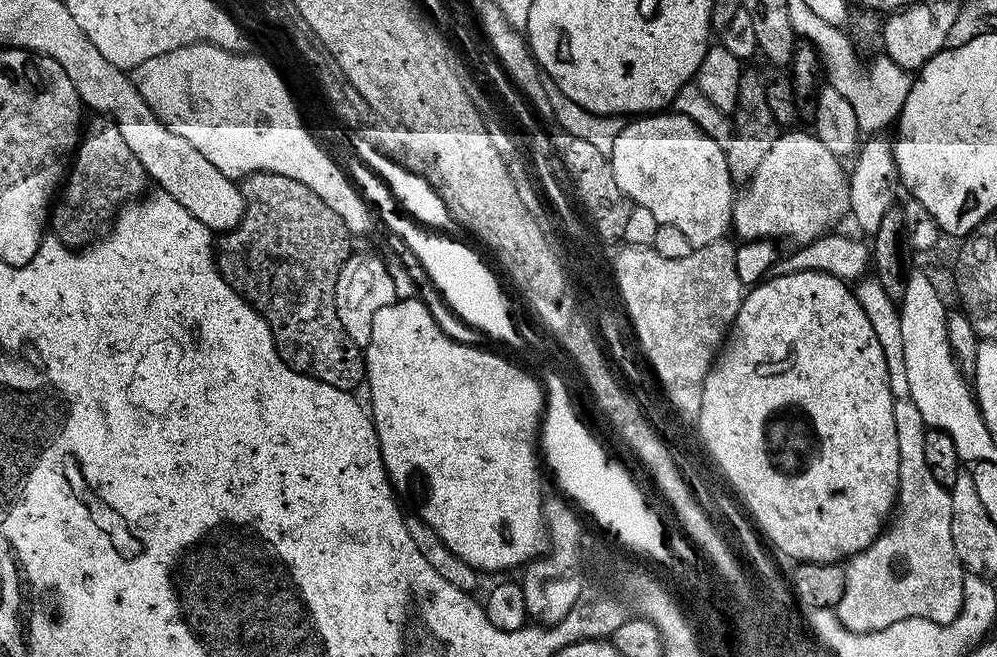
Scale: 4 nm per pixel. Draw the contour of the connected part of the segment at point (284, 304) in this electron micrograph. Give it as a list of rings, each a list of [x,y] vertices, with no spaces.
[[[254,172],[243,181],[242,191],[244,193],[244,216],[240,219],[240,225],[233,228],[231,232],[223,233],[219,237],[218,247],[215,249],[216,267],[220,275],[268,323],[278,354],[287,362],[289,368],[293,368],[295,372],[300,372],[304,376],[326,382],[343,392],[355,393],[356,387],[359,384],[361,387],[366,380],[366,356],[361,345],[354,343],[350,334],[346,334],[346,330],[342,330],[342,322],[338,322],[338,310],[336,309],[336,279],[342,266],[354,251],[354,245],[352,245],[354,236],[349,232],[346,222],[342,222],[342,218],[338,218],[338,214],[334,214],[334,210],[330,210],[330,206],[326,206],[326,202],[322,202],[322,198],[318,198],[318,194],[314,194],[311,184],[304,184],[301,180],[286,178],[282,174],[274,174],[273,172]]]

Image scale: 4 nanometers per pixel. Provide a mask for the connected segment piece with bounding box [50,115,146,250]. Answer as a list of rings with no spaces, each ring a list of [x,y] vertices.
[[[101,115],[92,119],[96,120],[89,124],[87,121],[66,183],[50,212],[51,231],[67,248],[77,250],[93,243],[111,225],[116,213],[145,191],[146,185],[144,167],[134,158],[130,146],[126,146],[115,122]]]

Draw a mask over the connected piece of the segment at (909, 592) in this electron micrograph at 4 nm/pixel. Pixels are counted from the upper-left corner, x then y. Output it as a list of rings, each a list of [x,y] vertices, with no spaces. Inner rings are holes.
[[[897,400],[894,403],[894,426],[898,430],[898,503],[885,531],[873,544],[863,548],[847,561],[846,590],[834,609],[835,619],[851,632],[881,632],[894,622],[906,618],[926,618],[930,622],[949,624],[960,616],[964,605],[964,577],[966,569],[954,550],[954,538],[950,534],[952,521],[952,493],[934,482],[934,474],[926,466],[926,454],[922,454],[926,425],[918,406],[912,400]]]

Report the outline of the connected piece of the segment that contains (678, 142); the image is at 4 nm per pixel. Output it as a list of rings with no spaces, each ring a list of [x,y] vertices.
[[[675,110],[645,114],[625,124],[628,125],[625,128],[623,125],[610,140],[614,182],[618,182],[625,196],[635,207],[650,210],[650,214],[654,214],[660,224],[678,226],[678,230],[682,230],[682,234],[686,234],[686,238],[690,238],[694,246],[721,239],[732,223],[734,199],[734,181],[726,162],[725,145],[716,142],[690,117]]]

